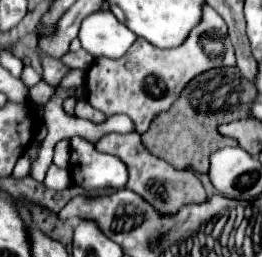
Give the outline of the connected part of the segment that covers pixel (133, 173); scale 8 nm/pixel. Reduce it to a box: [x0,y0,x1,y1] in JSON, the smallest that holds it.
[95,134,207,214]

